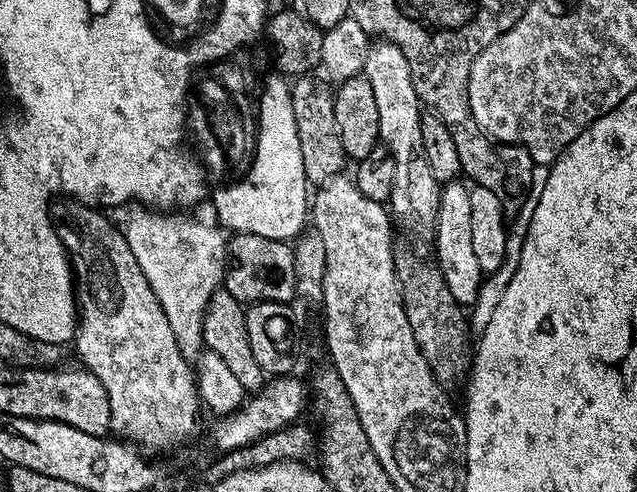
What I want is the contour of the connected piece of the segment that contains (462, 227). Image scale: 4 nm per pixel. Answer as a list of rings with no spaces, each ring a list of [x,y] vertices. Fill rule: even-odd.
[[[464,181],[446,183],[439,195],[438,220],[434,228],[436,263],[445,276],[449,292],[459,305],[469,308],[476,302],[483,283],[483,273],[474,255],[473,220],[470,219],[470,189]]]

